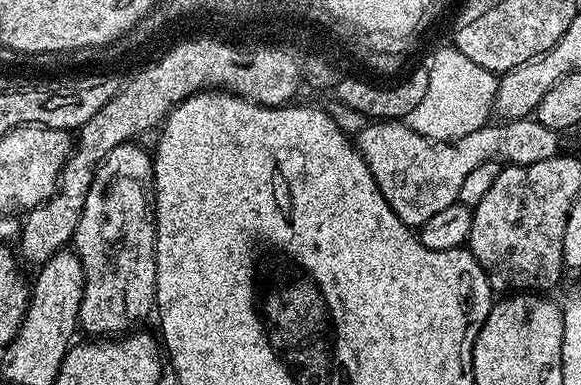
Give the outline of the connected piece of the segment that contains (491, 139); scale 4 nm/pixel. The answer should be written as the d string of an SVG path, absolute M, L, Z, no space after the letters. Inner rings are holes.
M534 117L503 121L498 125L500 127L482 125L473 133L456 139L453 143L426 139L421 133L406 125L367 125L371 127L360 133L357 146L363 152L363 159L369 165L379 188L397 213L397 217L401 217L401 221L408 227L417 229L422 223L429 221L433 213L449 209L449 205L458 200L461 184L465 182L465 177L469 177L469 173L473 173L473 169L477 169L477 165L498 161L512 167L528 167L537 165L537 161L549 161L560 150L560 136L538 123Z

